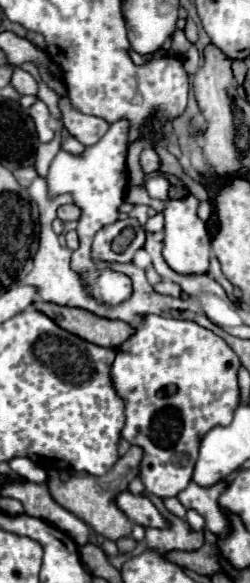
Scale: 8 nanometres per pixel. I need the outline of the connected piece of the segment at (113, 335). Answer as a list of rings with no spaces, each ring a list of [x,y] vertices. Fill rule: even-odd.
[[[42,300],[34,302],[34,306],[36,310],[50,316],[60,328],[104,348],[118,348],[122,342],[126,342],[136,332],[126,322],[96,318],[94,314],[88,314],[86,310],[56,306],[52,302],[42,302]]]

